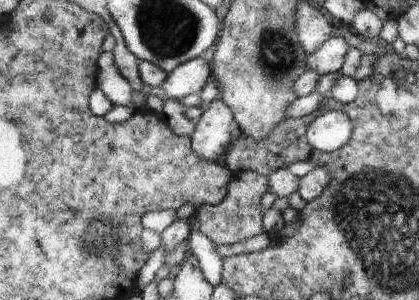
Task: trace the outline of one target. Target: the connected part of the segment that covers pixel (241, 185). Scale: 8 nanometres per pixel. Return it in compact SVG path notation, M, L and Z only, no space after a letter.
M244 171L233 175L229 180L226 196L219 204L213 204L213 206L205 204L197 208L195 220L199 224L198 232L201 232L213 245L227 247L263 232L260 200L267 192L267 177L254 171Z

